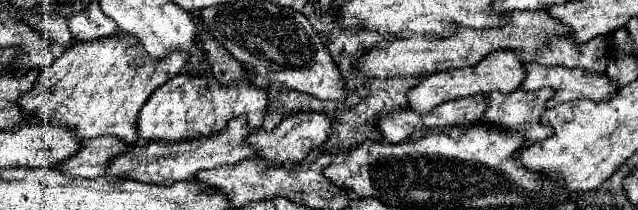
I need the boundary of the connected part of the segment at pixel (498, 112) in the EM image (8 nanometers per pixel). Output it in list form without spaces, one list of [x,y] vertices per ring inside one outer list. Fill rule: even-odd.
[[[517,89],[513,93],[489,93],[489,105],[483,121],[515,129],[523,133],[529,143],[543,141],[551,137],[553,131],[553,127],[541,123],[541,115],[547,109],[545,103],[553,97],[553,93],[553,89]]]

